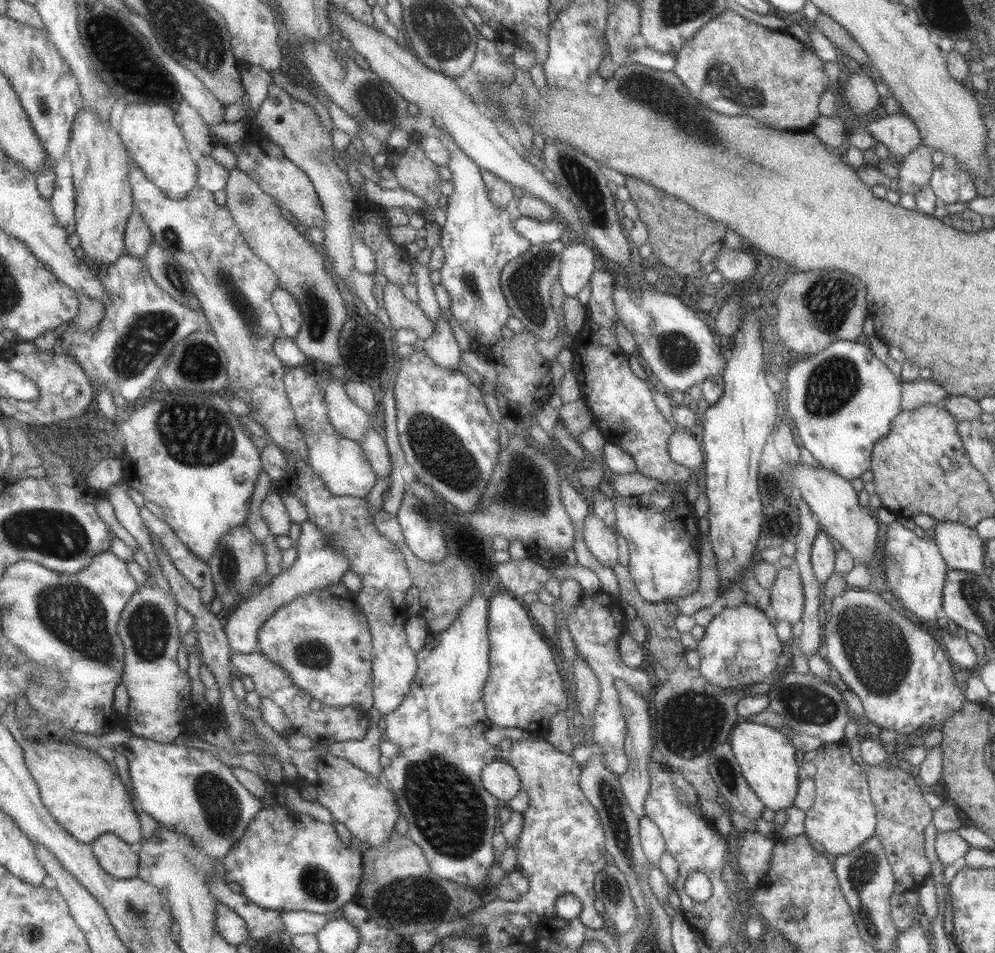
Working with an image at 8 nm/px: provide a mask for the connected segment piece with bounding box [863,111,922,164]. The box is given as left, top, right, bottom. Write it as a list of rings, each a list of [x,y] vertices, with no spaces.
[[[902,111],[863,125],[875,140],[884,144],[889,158],[896,164],[921,144],[921,134],[915,123]]]

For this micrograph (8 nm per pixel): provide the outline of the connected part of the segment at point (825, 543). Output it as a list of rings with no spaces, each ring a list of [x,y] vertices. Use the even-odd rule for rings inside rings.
[[[819,531],[813,539],[810,550],[810,566],[815,580],[821,586],[834,572],[833,560],[837,548],[836,543],[824,532]]]

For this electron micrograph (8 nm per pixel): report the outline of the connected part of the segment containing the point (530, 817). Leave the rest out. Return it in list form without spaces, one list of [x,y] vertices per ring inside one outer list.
[[[545,737],[536,739],[521,738],[513,741],[510,748],[510,763],[522,778],[523,789],[529,794],[531,805],[524,813],[524,830],[517,841],[517,858],[519,858],[518,870],[528,879],[529,890],[520,900],[504,901],[500,903],[493,900],[481,908],[467,914],[467,919],[475,925],[487,928],[487,924],[495,921],[503,913],[519,913],[529,915],[533,912],[541,918],[557,916],[557,902],[561,896],[573,894],[582,902],[582,912],[577,918],[585,925],[585,928],[599,930],[607,924],[601,919],[600,907],[597,903],[597,894],[594,892],[594,878],[599,874],[601,867],[605,865],[603,854],[606,851],[605,829],[598,812],[582,793],[579,784],[580,770],[575,758],[561,752],[549,744]]]

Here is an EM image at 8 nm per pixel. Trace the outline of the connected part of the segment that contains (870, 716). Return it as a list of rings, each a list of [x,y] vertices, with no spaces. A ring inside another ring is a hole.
[[[845,585],[843,592],[838,596],[831,598],[831,607],[829,608],[827,623],[824,624],[824,639],[826,646],[826,654],[824,660],[827,662],[829,668],[836,670],[840,679],[846,685],[846,688],[858,696],[863,708],[863,720],[867,723],[877,726],[879,729],[886,728],[887,730],[894,730],[896,734],[909,734],[910,732],[917,733],[920,726],[929,725],[931,728],[938,727],[945,719],[949,718],[953,712],[959,710],[961,705],[966,701],[964,693],[959,689],[957,681],[953,678],[951,664],[949,664],[948,656],[942,648],[941,644],[931,634],[927,634],[925,625],[915,625],[913,620],[905,616],[901,609],[895,611],[889,603],[881,600],[881,596],[877,596],[875,592],[867,592],[861,587],[851,587]]]

